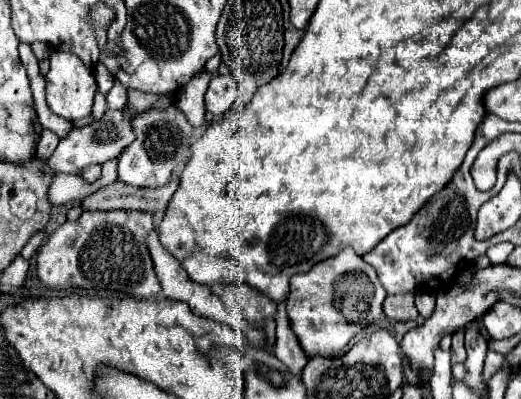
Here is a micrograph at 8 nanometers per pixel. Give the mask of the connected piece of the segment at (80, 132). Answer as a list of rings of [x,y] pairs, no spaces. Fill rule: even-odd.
[[[108,111],[108,115],[104,115],[104,121],[86,127],[74,127],[64,139],[60,139],[56,151],[48,159],[48,165],[56,173],[80,175],[92,163],[106,163],[108,159],[116,159],[122,153],[122,149],[128,147],[132,141],[134,141],[134,133],[130,127],[130,119],[126,119],[122,111]]]

